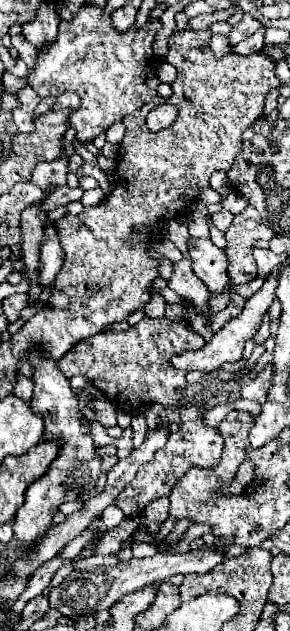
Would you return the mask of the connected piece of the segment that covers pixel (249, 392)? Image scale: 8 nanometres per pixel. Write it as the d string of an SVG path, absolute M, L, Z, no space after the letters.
M264 366L262 372L254 380L250 380L248 384L242 386L242 398L256 400L256 402L264 404L270 384L272 384L272 366Z

